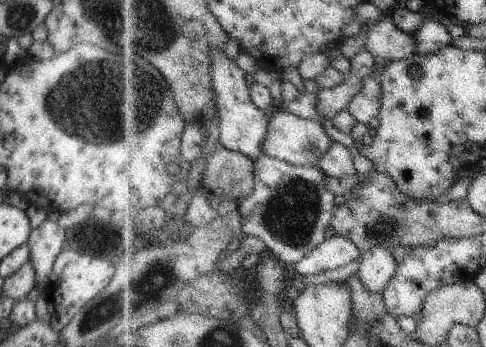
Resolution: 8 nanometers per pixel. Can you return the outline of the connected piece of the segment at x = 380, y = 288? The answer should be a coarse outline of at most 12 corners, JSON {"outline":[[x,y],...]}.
{"outline":[[365,252],[360,274],[369,292],[384,293],[398,273],[396,252]]}

